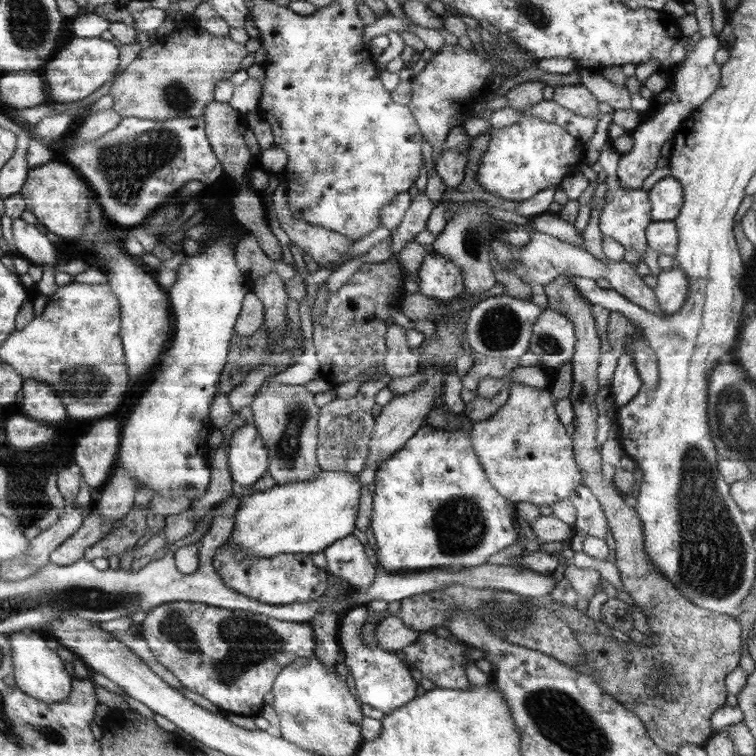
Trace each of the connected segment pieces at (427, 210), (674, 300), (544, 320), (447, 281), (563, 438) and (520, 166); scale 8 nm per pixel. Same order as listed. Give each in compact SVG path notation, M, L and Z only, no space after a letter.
M419 191L419 195L407 208L402 222L391 231L390 250L393 256L397 256L407 242L414 241L416 235L426 229L426 221L435 206L436 203L424 191Z
M674 262L671 270L658 274L653 290L664 315L674 315L685 307L689 297L689 278L681 271L679 264Z
M547 308L532 327L529 351L539 356L541 366L557 369L573 359L579 335L564 313Z
M435 251L424 257L416 274L419 276L418 294L434 298L438 306L457 299L465 291L462 268Z
M516 381L506 384L506 387L509 392L508 400L501 406L498 412L496 412L496 415L484 421L472 422L472 430L468 431L471 438L471 443L473 444L474 452L477 452L478 458L484 465L485 473L489 477L489 481L493 484L495 489L498 489L498 492L501 493L502 496L505 496L509 501L513 501L514 504L518 502L531 502L539 507L554 504L558 500L568 499L569 496L573 494L575 488L581 484L583 475L575 459L571 430L566 428L557 416L556 400L553 398L553 395L548 388L534 388L533 386Z
M531 114L523 116L516 121L516 124L508 128L492 128L489 133L490 141L486 152L482 156L482 161L478 165L477 180L488 192L506 200L522 202L536 195L538 191L544 191L545 188L550 188L550 186L559 186L563 178L574 173L576 166L580 162L584 162L582 160L584 154L580 152L582 144L576 140L573 134L570 134L562 126L546 122L541 118L531 116Z

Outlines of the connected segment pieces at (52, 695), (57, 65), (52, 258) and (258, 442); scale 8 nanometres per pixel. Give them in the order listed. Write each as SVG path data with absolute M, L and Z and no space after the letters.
M21 631L9 635L9 643L13 647L13 673L16 686L38 700L62 702L72 692L73 676L64 667L64 661L50 649L46 638L41 632Z
M70 34L41 73L47 87L49 102L64 104L85 99L96 91L98 86L114 79L118 64L118 48L112 42L106 42L101 37L80 38Z
M17 218L13 219L12 228L17 255L34 264L56 264L58 245L42 234L35 224L29 224L23 219Z
M254 425L235 430L229 448L227 463L234 483L249 487L268 472L269 448Z

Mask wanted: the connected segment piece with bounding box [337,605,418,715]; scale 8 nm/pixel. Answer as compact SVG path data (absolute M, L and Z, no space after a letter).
M366 605L348 609L339 619L337 637L344 662L347 669L352 672L358 698L364 704L370 704L387 715L396 711L397 708L404 707L406 702L412 702L412 698L416 696L418 684L412 678L412 672L406 668L406 664L396 654L392 654L380 646L371 646L362 641L361 630L366 623L367 614Z

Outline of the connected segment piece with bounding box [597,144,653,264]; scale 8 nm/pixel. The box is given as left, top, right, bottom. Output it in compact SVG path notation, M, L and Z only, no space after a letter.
M606 144L600 148L597 161L600 162L602 168L608 173L605 181L608 183L606 193L607 203L602 209L599 218L599 227L603 236L609 236L624 246L625 249L631 248L641 256L643 264L643 254L647 246L647 238L645 235L646 228L653 221L651 219L651 202L649 192L641 188L634 190L626 188L619 184L616 176L617 164L619 163L620 154L615 151L610 144Z

